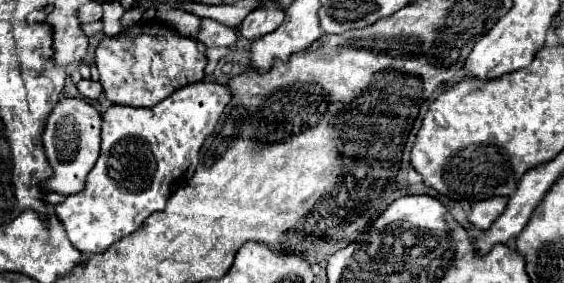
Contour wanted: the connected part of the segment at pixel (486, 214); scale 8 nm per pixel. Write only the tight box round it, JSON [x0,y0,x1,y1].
[468,197,508,229]

